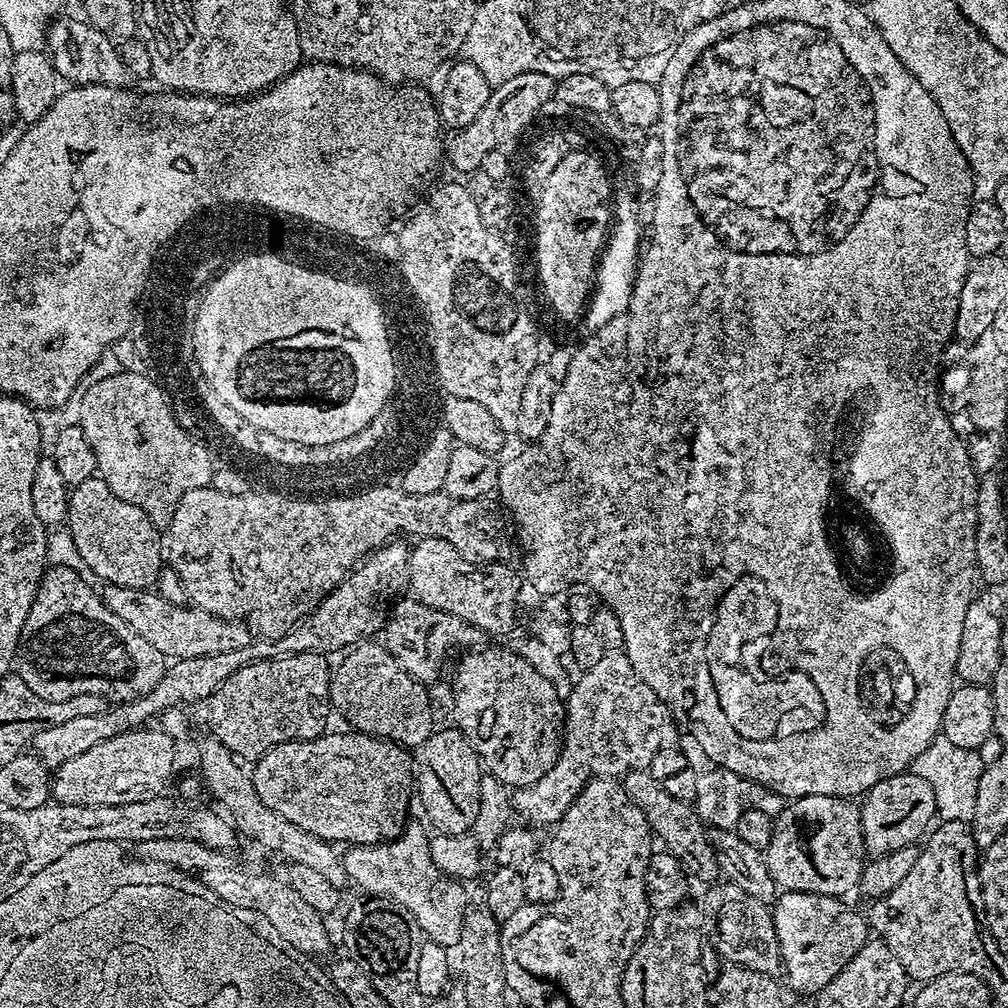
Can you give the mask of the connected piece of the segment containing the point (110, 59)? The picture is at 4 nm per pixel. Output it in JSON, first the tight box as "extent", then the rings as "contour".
{"extent":[47,14,130,88],"contour":[[[67,14],[61,15],[48,26],[47,51],[57,77],[69,85],[105,84],[115,88],[127,88],[130,77],[126,66],[122,66],[119,47],[102,30],[89,24],[83,18],[71,20]]]}

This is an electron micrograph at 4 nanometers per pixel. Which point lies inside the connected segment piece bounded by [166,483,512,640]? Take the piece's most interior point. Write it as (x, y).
(263, 556)

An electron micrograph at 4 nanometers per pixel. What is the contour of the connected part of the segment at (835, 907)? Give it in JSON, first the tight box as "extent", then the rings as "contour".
{"extent":[771,891,870,994],"contour":[[[781,891],[771,909],[778,934],[780,963],[796,992],[817,994],[851,961],[870,939],[867,919],[844,905],[843,899],[809,892]]]}

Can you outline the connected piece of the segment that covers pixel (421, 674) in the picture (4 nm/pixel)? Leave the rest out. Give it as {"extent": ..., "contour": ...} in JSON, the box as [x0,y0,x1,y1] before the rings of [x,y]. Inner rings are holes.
{"extent":[382,596,485,686],"contour":[[[412,596],[399,599],[391,607],[390,615],[382,629],[384,647],[390,650],[395,660],[407,673],[425,686],[432,685],[431,683],[439,678],[453,653],[459,655],[479,649],[485,638],[484,632],[466,622],[465,619],[426,606]]]}

